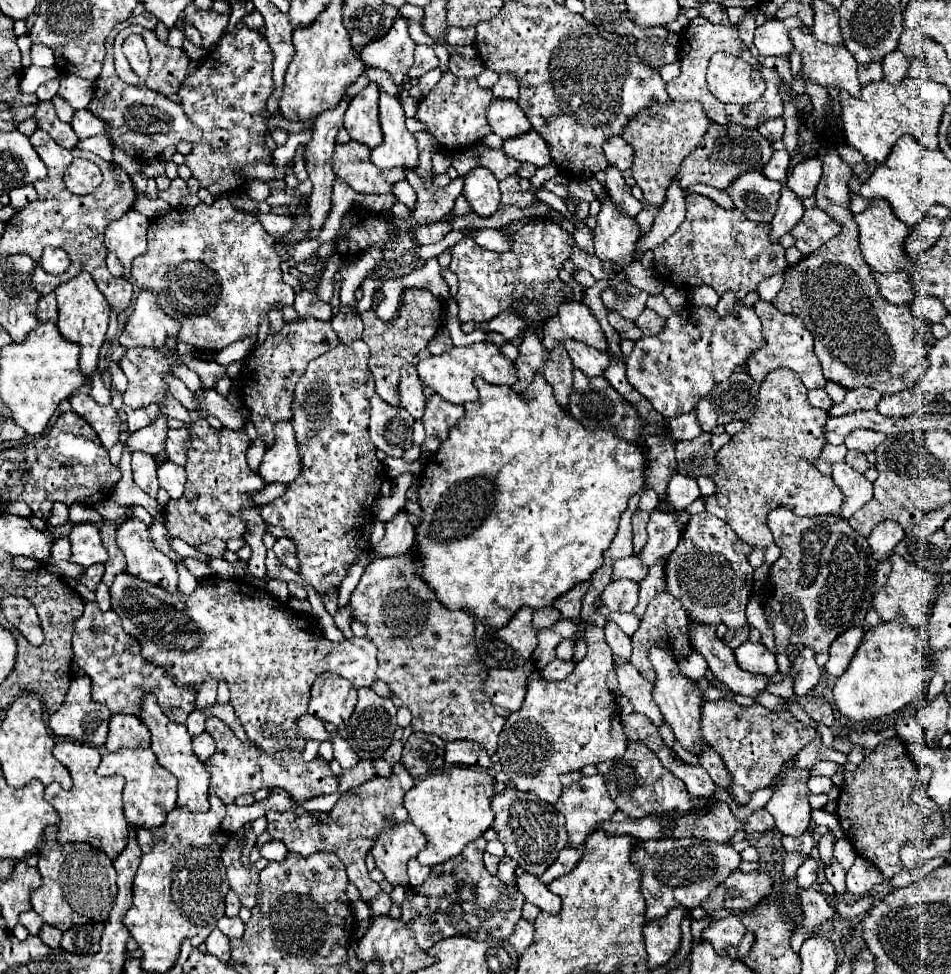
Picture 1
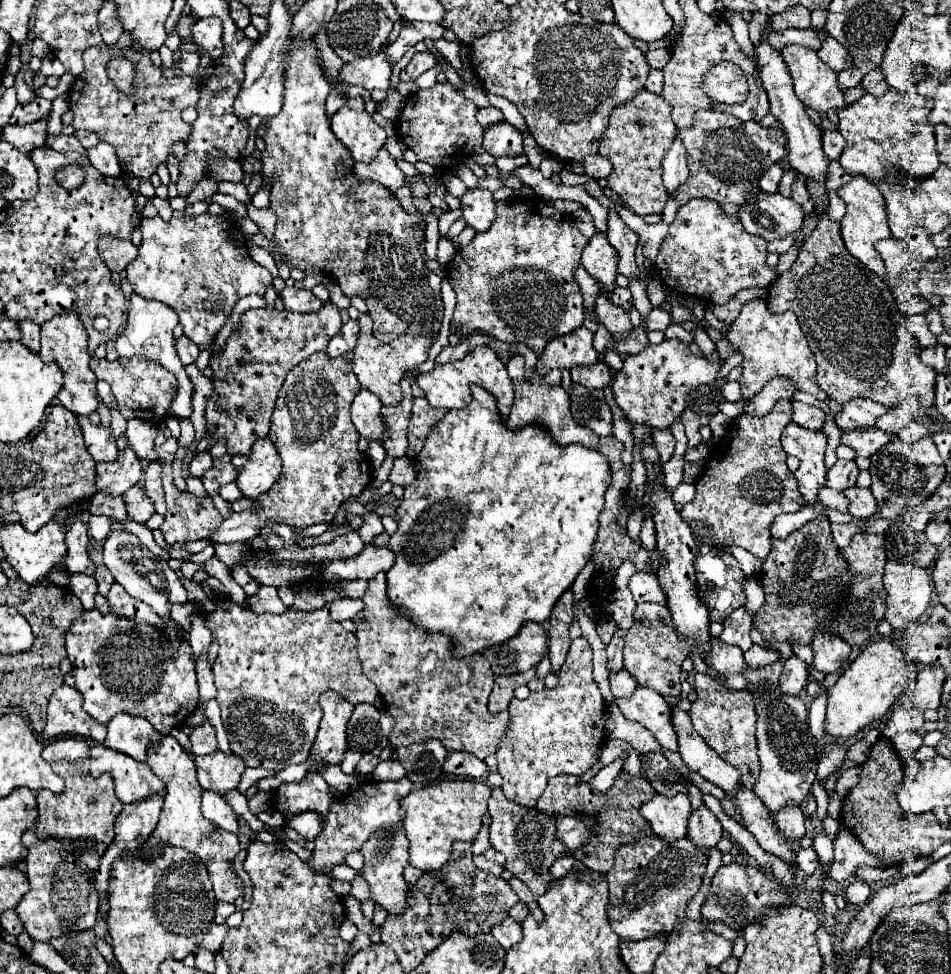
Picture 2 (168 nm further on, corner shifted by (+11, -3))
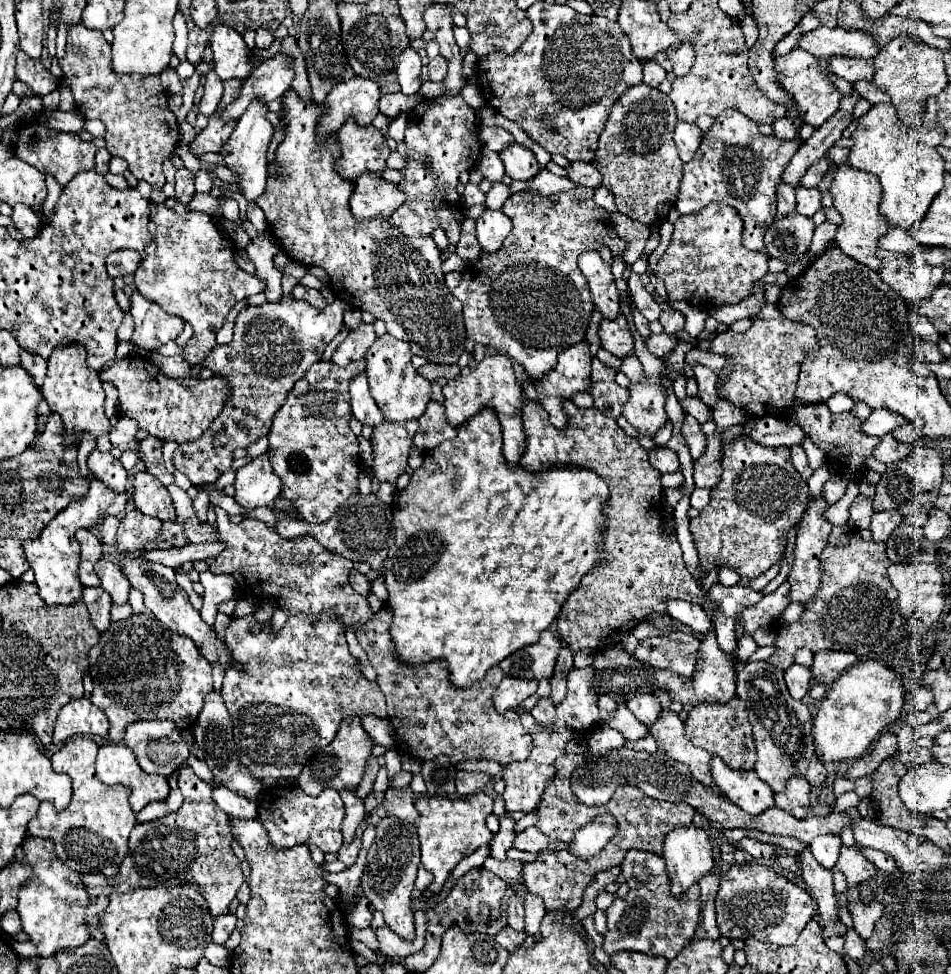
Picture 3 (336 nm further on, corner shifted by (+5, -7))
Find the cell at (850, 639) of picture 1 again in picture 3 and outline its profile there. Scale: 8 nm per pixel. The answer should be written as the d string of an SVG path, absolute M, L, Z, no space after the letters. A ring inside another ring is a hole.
M821 650L813 658L813 678L815 682L833 684L843 670L847 670L851 664L857 662L857 656L851 652L833 652L833 650Z

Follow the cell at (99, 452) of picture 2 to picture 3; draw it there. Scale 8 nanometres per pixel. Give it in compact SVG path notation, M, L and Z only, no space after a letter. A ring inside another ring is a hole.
M93 450L91 456L89 456L89 460L87 460L87 464L89 464L91 474L97 480L105 482L113 492L121 494L121 492L127 490L127 472L121 466L121 462L115 460L109 452L103 454L99 450Z

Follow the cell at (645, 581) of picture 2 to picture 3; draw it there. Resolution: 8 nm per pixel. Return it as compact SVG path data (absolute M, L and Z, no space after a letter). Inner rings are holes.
M667 600L667 610L669 614L679 620L681 624L689 626L693 632L699 634L707 634L713 624L709 620L709 616L705 614L705 610L701 606L695 606L691 602L683 602L683 600Z

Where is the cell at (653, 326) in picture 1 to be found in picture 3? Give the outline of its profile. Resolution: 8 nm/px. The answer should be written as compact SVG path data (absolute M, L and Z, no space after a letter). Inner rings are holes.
M671 310L671 312L661 312L659 322L663 324L667 334L677 334L679 330L683 330L685 326L685 316L679 310Z

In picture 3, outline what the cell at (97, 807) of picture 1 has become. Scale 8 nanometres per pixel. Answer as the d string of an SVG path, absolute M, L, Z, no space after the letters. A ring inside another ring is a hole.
M77 736L67 740L53 756L51 764L55 772L63 772L73 780L73 800L63 812L55 812L53 804L41 804L37 818L29 822L29 834L51 840L55 854L67 862L67 866L79 874L101 874L113 878L127 854L129 832L137 824L135 812L127 798L131 790L127 786L107 786L95 776L97 742L89 736Z

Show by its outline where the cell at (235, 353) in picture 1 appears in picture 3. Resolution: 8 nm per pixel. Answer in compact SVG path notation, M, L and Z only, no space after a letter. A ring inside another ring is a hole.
M257 236L247 244L247 254L255 262L257 276L265 282L265 294L275 294L279 298L281 290L281 272L273 266L273 256L277 254L277 244L269 236Z

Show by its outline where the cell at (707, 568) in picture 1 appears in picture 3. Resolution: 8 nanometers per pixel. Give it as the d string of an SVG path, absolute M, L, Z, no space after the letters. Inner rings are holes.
M715 584L709 590L709 600L711 600L711 612L713 612L713 628L717 634L719 648L729 654L735 662L737 672L741 670L743 662L737 656L737 638L735 638L735 624L737 616L749 608L755 606L763 598L761 592L753 592L747 586L721 586Z

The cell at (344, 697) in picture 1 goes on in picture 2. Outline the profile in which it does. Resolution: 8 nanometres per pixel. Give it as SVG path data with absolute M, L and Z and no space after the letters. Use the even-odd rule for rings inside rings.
M327 690L325 694L321 694L319 706L323 710L323 718L321 718L309 760L323 760L327 764L339 764L343 758L343 752L347 750L345 728L351 718L353 704L345 702L341 694Z

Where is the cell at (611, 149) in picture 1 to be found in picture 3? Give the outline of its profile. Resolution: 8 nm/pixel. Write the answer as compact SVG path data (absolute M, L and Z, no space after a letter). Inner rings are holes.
M569 162L567 170L567 178L571 182L575 182L577 186L591 186L591 188L599 188L601 186L601 172L587 162Z

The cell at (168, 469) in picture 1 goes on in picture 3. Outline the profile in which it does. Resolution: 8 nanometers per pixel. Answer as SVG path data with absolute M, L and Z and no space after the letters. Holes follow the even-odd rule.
M139 472L133 478L133 506L145 514L159 518L161 522L175 522L175 506L167 488L149 472Z

